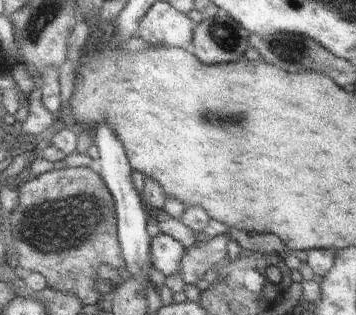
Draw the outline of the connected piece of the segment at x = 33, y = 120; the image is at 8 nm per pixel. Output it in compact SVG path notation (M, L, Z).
M35 87L28 98L28 117L24 122L16 124L21 134L35 135L39 138L42 134L48 135L51 131L56 116L44 108L40 96L40 89Z

